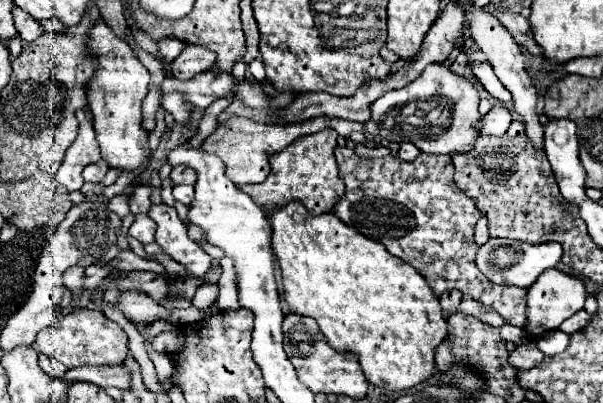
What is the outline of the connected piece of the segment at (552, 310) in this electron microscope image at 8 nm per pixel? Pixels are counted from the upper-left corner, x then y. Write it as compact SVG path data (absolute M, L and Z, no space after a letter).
M545 270L535 284L527 290L527 322L523 330L527 332L529 340L537 340L541 334L557 330L563 320L571 318L575 312L579 312L585 304L587 292L579 278L573 278L569 274L563 274L559 270Z

